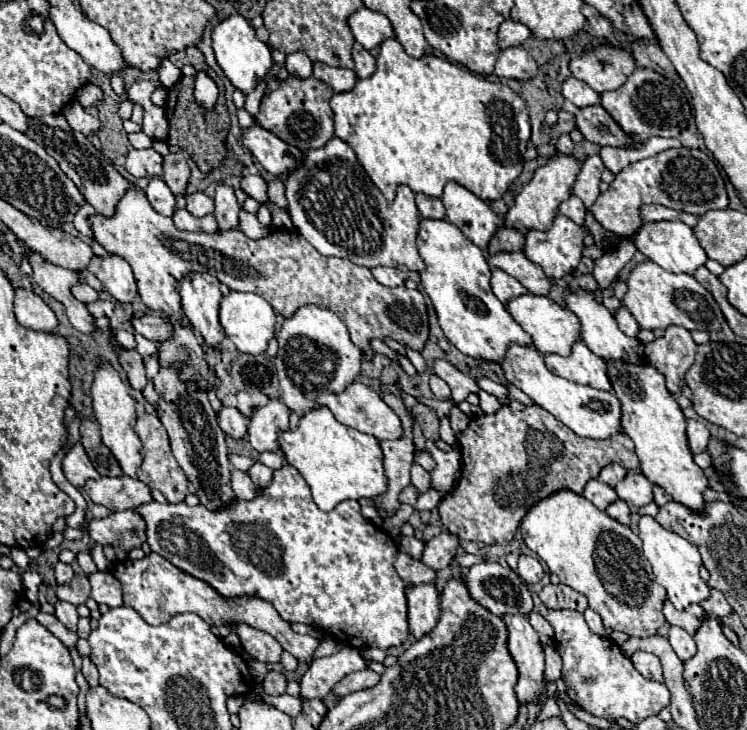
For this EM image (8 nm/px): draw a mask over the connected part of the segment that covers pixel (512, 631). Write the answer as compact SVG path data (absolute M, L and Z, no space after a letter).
M503 616L509 630L509 652L519 668L519 680L515 686L517 700L523 704L539 702L539 694L547 688L545 682L545 654L539 642L539 634L531 628L525 616Z

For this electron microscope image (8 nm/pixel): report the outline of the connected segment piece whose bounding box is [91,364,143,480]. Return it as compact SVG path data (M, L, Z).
M99 364L97 372L95 372L95 382L93 382L93 388L91 388L91 396L93 396L95 420L101 426L103 444L117 458L123 474L137 480L137 470L141 468L143 456L141 456L141 440L133 430L135 428L135 400L129 396L127 384L119 378L119 374L111 368L111 364Z

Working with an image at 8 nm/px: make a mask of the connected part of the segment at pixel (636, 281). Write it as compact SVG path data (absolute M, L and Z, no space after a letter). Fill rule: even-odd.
M651 260L639 262L627 276L627 294L621 298L621 304L637 320L639 328L655 330L667 328L669 324L683 326L687 330L719 330L725 322L717 302L711 292L705 290L691 274L671 274L663 268L657 268Z

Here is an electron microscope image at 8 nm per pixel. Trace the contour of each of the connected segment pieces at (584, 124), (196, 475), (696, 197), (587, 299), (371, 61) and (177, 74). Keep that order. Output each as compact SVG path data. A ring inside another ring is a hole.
M601 104L577 108L575 120L577 120L577 130L583 134L585 140L593 144L615 146L615 148L623 148L627 144L625 132L621 132L619 124L605 112Z
M161 368L155 376L155 390L159 394L159 406L163 410L161 422L169 432L173 456L193 484L201 504L207 508L221 508L221 504L235 500L229 480L231 466L227 460L225 434L217 424L217 416L207 400L207 394L197 388L189 388L189 384L177 384L177 376L173 376L169 368Z
M671 148L623 168L615 176L609 190L599 194L599 198L591 206L591 212L605 230L621 238L627 238L637 234L639 228L643 226L643 220L639 218L639 206L643 204L661 204L673 210L701 216L709 210L727 208L729 198L725 192L725 180L709 154L701 150L681 148L679 158L679 150Z
M569 290L565 294L565 302L567 306L579 316L581 320L581 340L587 344L587 348L601 356L603 360L623 360L623 362L631 362L631 364L639 364L645 354L643 354L643 344L637 340L637 338L629 338L625 336L619 326L617 326L617 320L613 318L613 314L599 302L593 300L593 294L587 292L587 290Z
M353 44L353 62L355 62L355 74L359 78L369 78L375 72L375 58L359 44Z
M163 60L163 64L159 66L157 72L159 72L159 80L161 80L161 84L167 86L167 88L175 86L175 84L179 82L179 78L181 78L181 70L179 70L175 64L171 64L169 60Z

